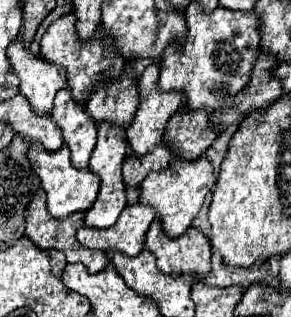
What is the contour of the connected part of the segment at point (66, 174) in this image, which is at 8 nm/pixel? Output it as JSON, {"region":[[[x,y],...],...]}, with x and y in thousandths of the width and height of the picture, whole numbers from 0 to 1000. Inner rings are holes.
{"region":[[[113,451],[100,483],[93,483],[93,495],[100,495],[107,533],[141,565],[141,590],[162,609],[162,659],[168,659],[168,672],[182,685],[216,691],[216,685],[237,685],[258,666],[313,659],[313,647],[333,628],[340,565],[306,533],[278,539],[278,533],[251,533],[244,527],[230,457],[216,457],[216,470],[203,470],[203,483],[162,483],[134,451]]]}

